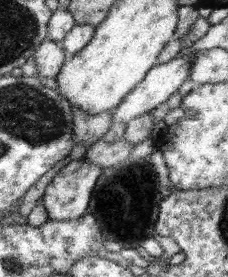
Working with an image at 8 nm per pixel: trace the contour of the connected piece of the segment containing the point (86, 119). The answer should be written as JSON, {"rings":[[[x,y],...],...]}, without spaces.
{"rings":[[[73,107],[73,143],[76,145],[85,142],[87,146],[91,146],[93,142],[102,139],[113,124],[113,114],[114,111],[111,110],[108,113],[92,116],[79,107]]]}

